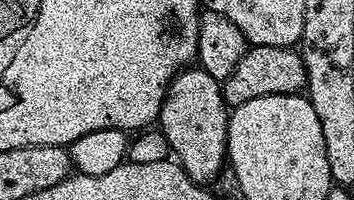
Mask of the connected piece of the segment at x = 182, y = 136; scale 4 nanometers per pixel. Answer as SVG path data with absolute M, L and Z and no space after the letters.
M187 68L181 70L166 89L166 99L158 113L157 125L186 175L196 183L210 184L228 162L226 141L229 119L230 110L222 95L222 83L208 76L208 72L201 68Z

